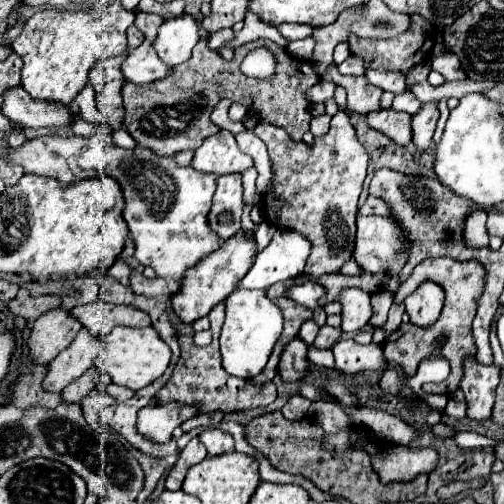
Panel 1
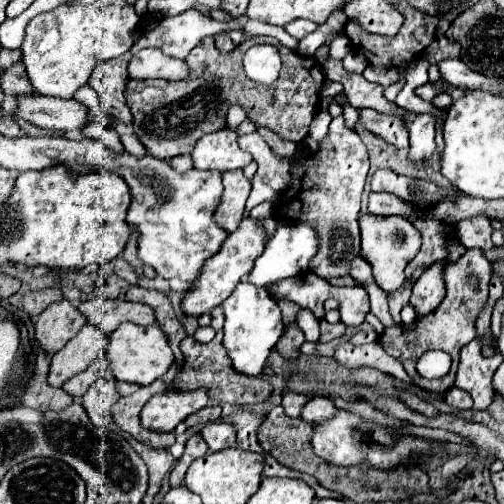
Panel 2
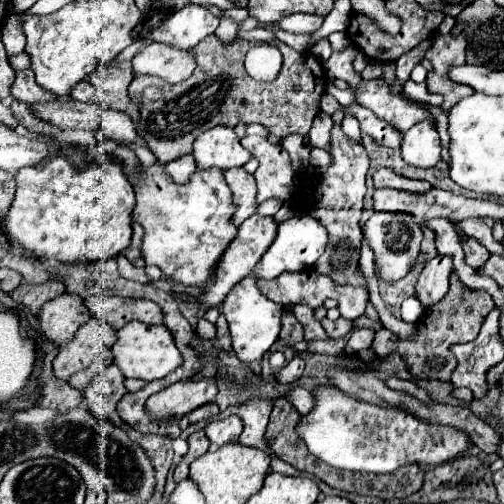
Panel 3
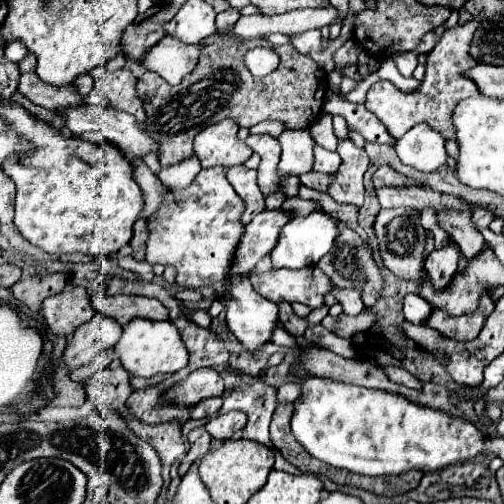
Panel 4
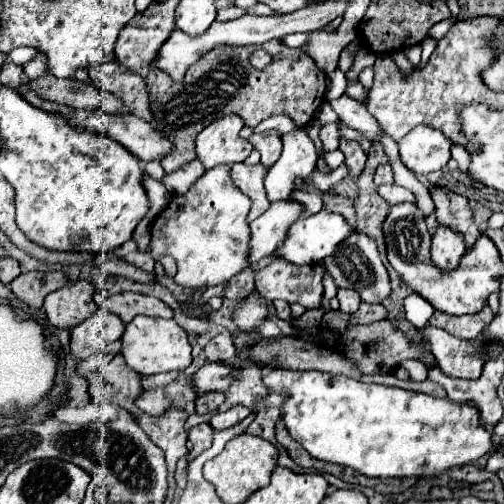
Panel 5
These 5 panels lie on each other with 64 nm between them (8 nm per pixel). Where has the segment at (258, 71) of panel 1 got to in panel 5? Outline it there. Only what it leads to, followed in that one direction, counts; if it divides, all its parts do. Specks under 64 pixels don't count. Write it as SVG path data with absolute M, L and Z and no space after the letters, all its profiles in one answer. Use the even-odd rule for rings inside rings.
M258 49L256 50L250 58L250 62L253 67L258 70L264 70L272 62L272 56L268 52Z

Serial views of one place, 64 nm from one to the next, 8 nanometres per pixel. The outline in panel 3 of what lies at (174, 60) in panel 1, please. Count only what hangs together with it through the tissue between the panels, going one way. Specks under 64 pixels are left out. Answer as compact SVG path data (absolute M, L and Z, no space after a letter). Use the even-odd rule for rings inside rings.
M186 6L180 12L172 14L158 28L154 28L148 38L142 38L130 44L116 60L132 60L136 52L152 42L162 42L178 50L192 50L200 40L214 34L220 20L204 6Z

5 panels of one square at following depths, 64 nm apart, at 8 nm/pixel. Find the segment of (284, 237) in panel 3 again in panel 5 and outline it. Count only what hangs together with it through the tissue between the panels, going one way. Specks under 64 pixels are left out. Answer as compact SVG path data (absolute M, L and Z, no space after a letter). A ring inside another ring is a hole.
M318 212L318 214L312 214L308 218L300 218L296 220L290 228L288 228L288 234L284 238L284 242L278 246L276 250L276 256L280 260L286 260L290 264L296 264L296 266L304 266L304 264L318 264L320 260L324 260L326 256L330 256L334 252L334 248L340 244L340 240L344 240L348 234L352 232L352 228L348 226L348 222L338 216L338 214L330 214L330 212Z

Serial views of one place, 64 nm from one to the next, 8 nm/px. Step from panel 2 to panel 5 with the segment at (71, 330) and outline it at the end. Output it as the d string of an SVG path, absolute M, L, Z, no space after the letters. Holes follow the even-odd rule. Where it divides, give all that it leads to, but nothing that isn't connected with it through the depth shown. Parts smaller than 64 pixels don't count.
M88 280L68 282L64 288L52 292L44 300L44 312L52 326L74 328L96 310L94 284Z

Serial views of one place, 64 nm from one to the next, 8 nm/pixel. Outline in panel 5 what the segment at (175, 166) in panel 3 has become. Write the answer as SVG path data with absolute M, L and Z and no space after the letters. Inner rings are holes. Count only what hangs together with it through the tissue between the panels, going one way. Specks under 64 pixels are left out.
M194 158L192 162L180 166L178 170L170 172L170 174L164 174L162 178L162 184L168 188L168 192L172 194L184 194L198 176L204 174L204 166L198 162L198 158Z

